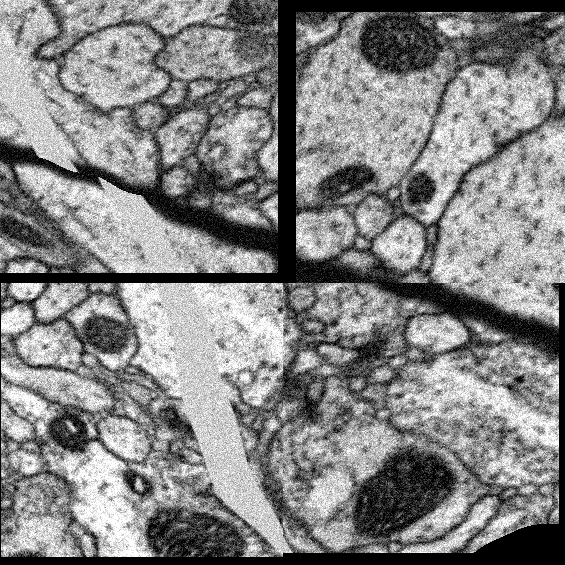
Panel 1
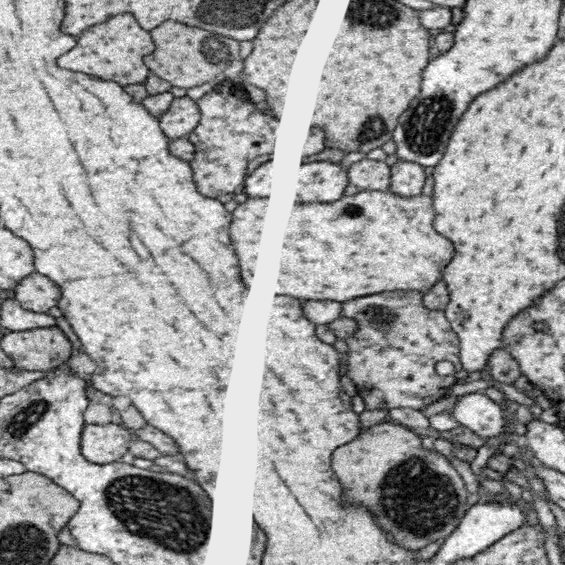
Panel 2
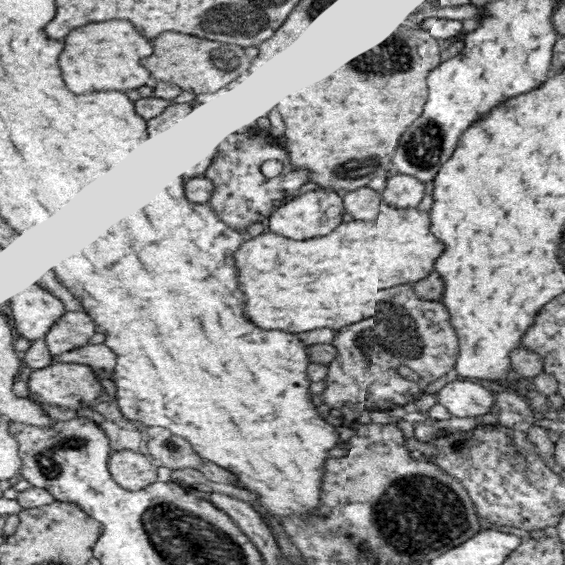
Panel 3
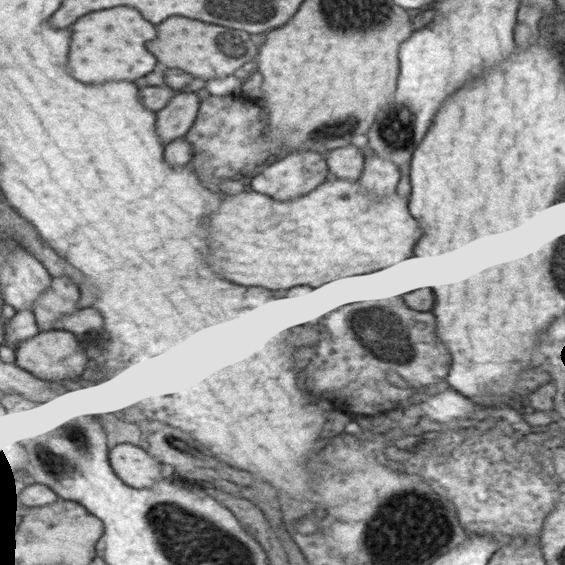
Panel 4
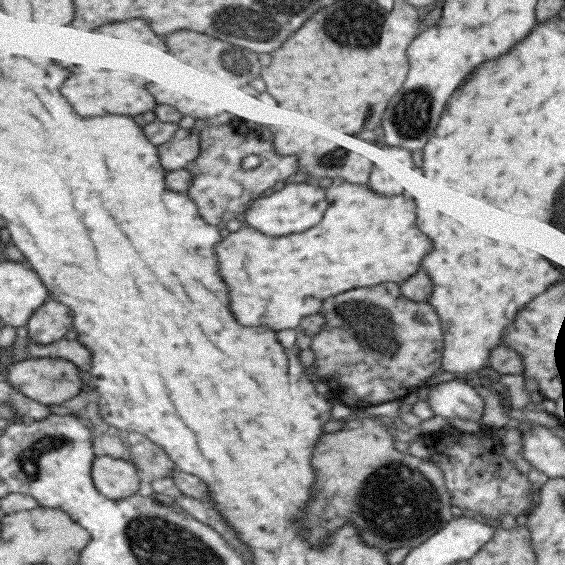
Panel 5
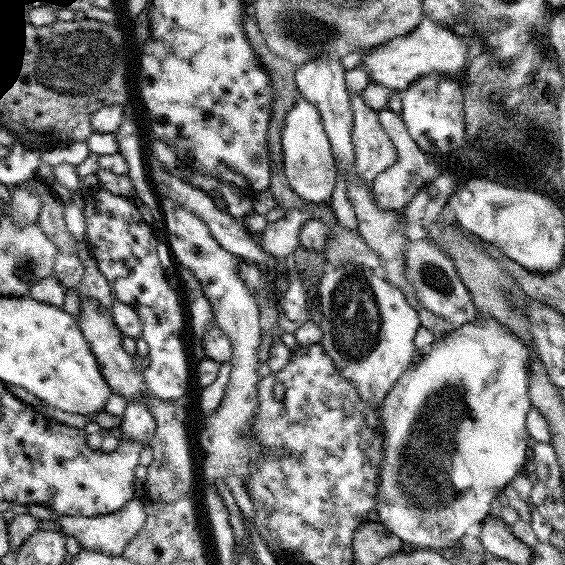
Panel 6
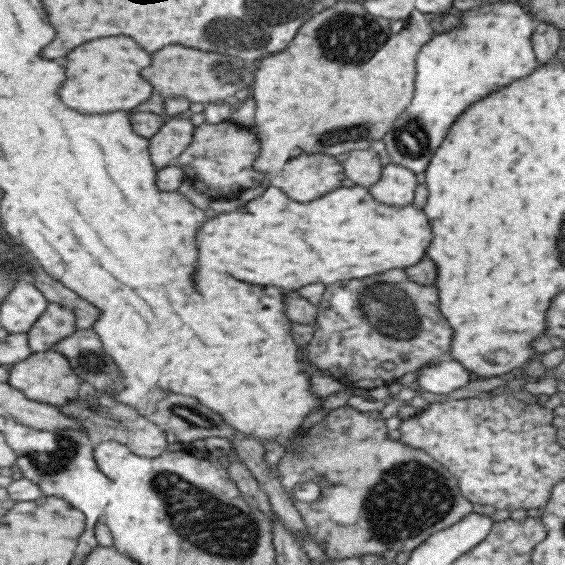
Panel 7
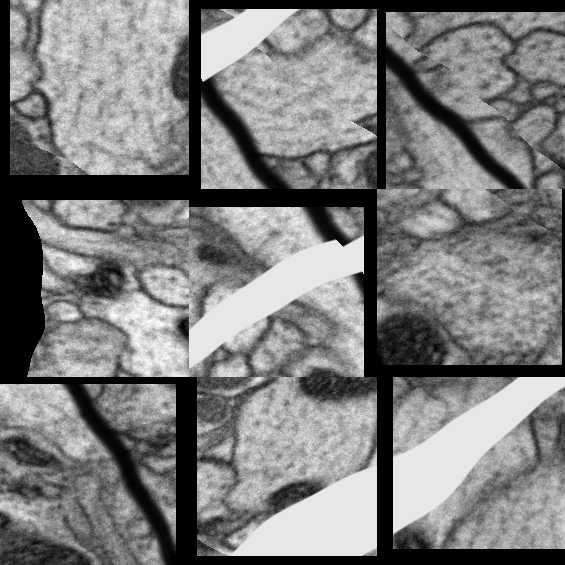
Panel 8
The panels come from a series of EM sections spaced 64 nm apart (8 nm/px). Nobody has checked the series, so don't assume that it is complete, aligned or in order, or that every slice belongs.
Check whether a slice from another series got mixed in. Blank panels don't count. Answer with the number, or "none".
6

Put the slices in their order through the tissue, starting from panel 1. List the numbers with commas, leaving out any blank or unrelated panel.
1, 8, 7, 4, 3, 5, 2

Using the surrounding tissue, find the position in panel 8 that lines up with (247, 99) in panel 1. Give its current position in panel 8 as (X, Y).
(209, 453)

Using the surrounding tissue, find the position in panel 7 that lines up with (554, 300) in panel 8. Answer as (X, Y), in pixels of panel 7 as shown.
(556, 460)

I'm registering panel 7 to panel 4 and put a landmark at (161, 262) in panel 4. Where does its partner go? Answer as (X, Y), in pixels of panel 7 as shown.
(156, 285)

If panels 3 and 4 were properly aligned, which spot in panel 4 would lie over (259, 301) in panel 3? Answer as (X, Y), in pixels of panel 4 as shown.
(239, 259)

